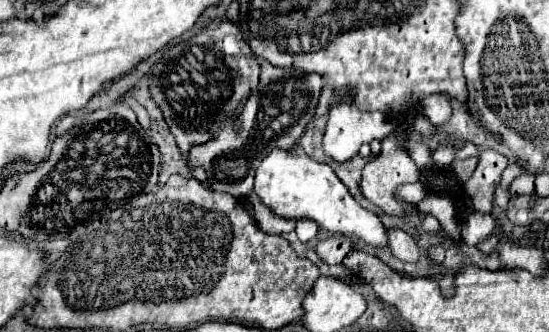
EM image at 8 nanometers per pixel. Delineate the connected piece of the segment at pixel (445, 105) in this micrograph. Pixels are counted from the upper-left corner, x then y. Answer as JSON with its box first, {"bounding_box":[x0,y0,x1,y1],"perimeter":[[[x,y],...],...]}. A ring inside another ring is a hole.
{"bounding_box":[420,94,452,126],"perimeter":[[[430,94],[420,102],[420,112],[430,118],[434,126],[444,126],[452,118],[452,106],[446,94]]]}

